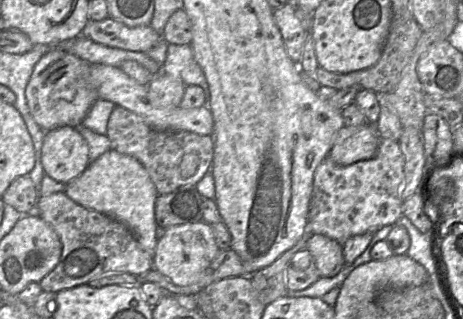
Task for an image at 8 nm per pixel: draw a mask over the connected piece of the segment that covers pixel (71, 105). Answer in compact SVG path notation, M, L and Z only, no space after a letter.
M59 48L51 49L41 58L26 87L28 108L44 131L63 126L77 128L98 99L98 91L92 83L90 64Z

